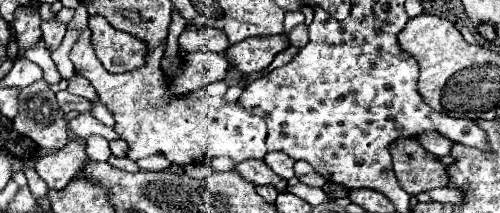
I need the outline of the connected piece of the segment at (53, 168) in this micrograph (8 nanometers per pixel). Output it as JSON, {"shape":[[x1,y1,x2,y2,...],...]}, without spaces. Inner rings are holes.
{"shape":[[72,140,64,148,60,148,56,154,46,154,36,162,36,172,48,184,48,188,62,190,64,180,70,180,72,174,78,172,82,160,88,158,84,152,84,146,86,146,84,142],[64,174,68,176,62,178]]}

